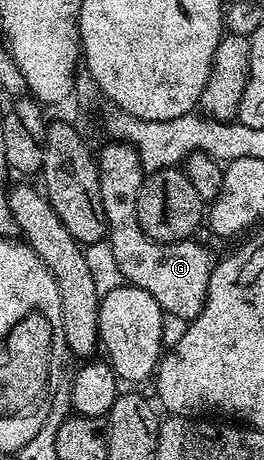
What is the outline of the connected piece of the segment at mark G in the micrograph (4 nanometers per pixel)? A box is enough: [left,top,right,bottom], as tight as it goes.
[97,143,213,317]

